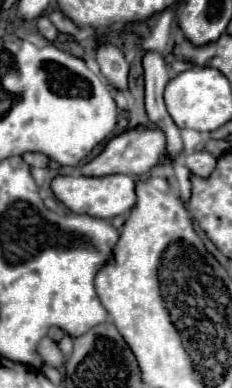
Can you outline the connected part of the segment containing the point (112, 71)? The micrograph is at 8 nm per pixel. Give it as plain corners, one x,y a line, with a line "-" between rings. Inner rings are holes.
101,43
97,47
97,63
111,89
127,89
129,63
115,45

